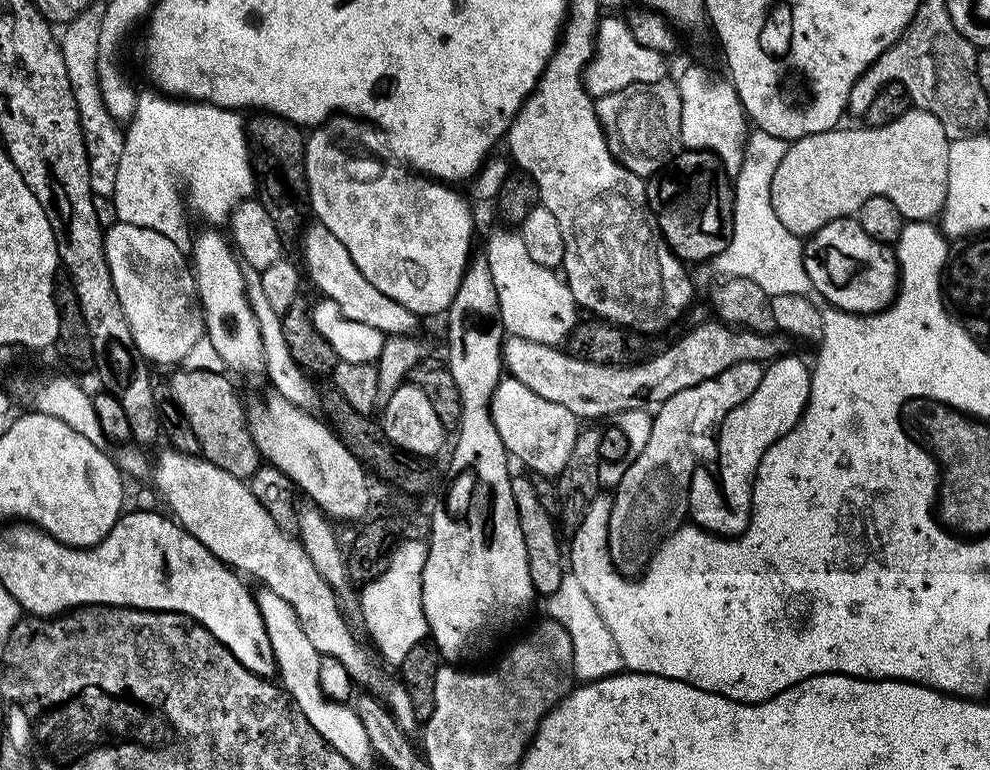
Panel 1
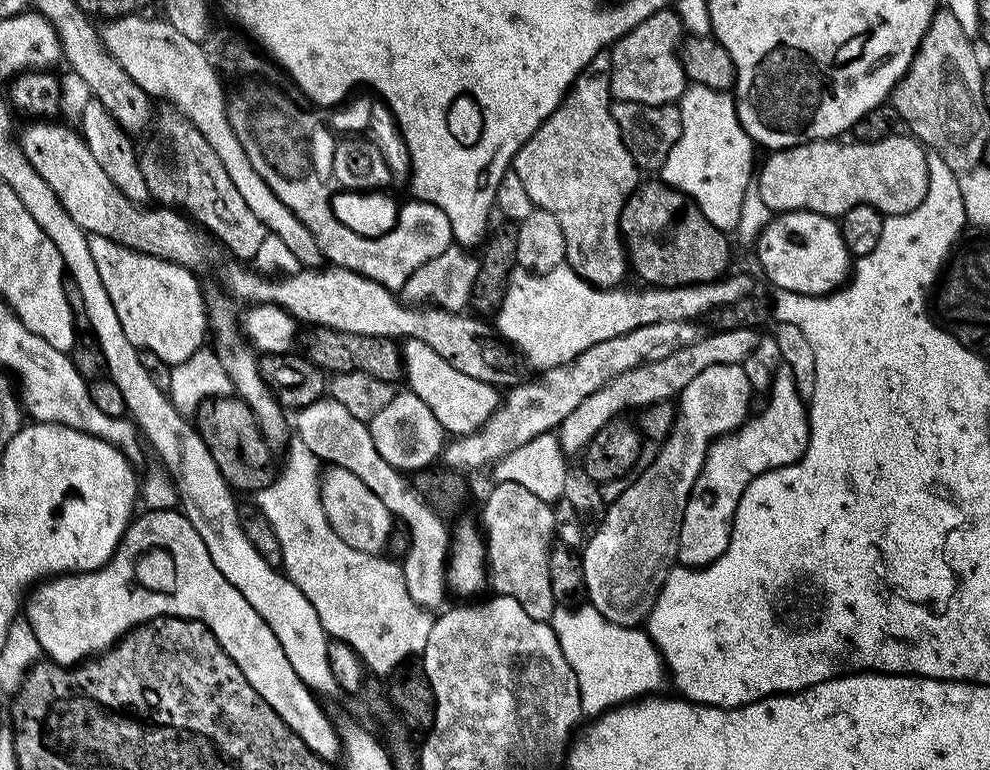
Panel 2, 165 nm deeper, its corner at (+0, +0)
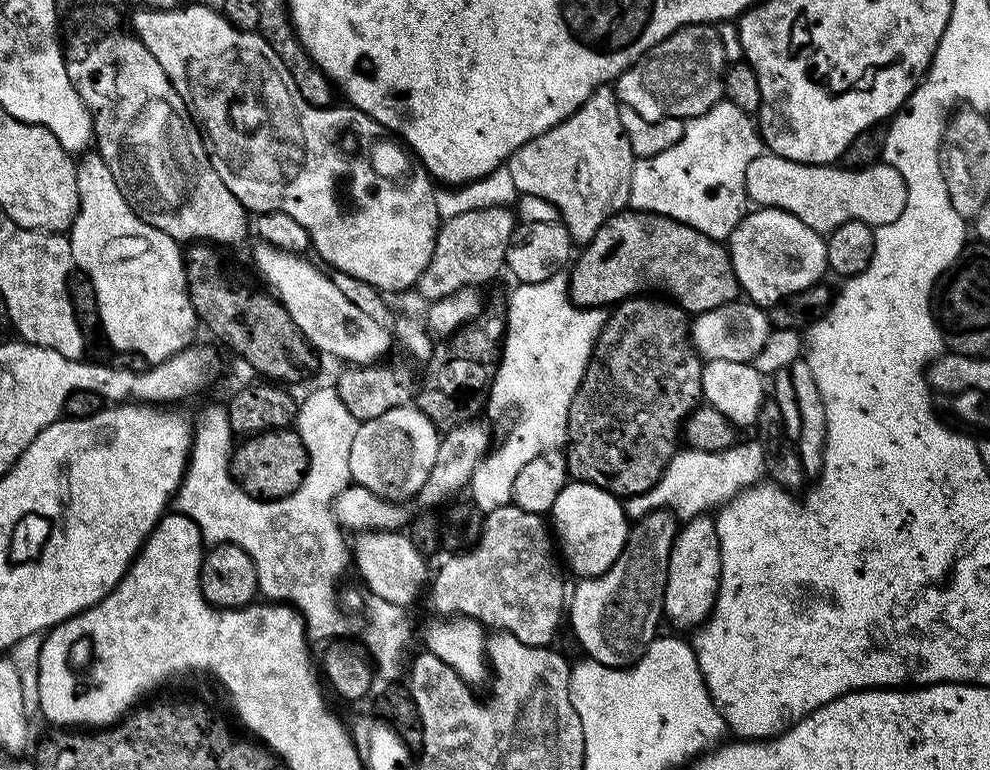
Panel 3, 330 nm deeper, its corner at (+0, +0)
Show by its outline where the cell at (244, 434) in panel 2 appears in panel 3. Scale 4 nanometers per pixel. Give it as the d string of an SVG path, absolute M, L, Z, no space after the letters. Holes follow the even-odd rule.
M277 430L274 432L257 432L255 434L249 435L247 438L241 439L239 441L240 445L235 445L234 451L230 456L230 467L232 469L232 479L240 485L240 488L244 492L249 492L251 496L255 496L257 500L280 500L283 496L289 496L294 494L294 490L298 490L298 486L302 486L302 478L306 474L308 469L308 445L306 443L305 437L301 436L299 432L295 430Z

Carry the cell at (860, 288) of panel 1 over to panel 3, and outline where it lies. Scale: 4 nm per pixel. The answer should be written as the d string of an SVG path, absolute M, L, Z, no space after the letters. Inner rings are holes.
M757 207L749 211L741 218L726 247L741 293L765 310L798 290L821 283L824 272L829 271L825 237L810 230L802 218L794 218L794 214L781 208Z

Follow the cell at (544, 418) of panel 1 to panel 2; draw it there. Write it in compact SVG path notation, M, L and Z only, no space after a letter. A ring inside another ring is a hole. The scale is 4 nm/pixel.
M408 338L402 344L402 376L408 384L407 391L418 394L426 406L430 406L430 414L438 418L445 433L453 437L469 436L482 427L501 403L502 396L493 385L478 382L478 378L470 378L459 370L454 370L442 354L434 354L426 342Z

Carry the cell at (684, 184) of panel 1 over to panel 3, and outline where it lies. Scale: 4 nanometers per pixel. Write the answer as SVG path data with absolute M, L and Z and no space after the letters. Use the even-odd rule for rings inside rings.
M625 210L617 212L615 216L611 216L605 224L598 230L598 234L594 234L594 238L588 244L583 245L584 252L575 257L574 265L576 269L570 272L568 276L568 294L572 297L572 303L581 308L598 308L601 306L615 306L622 300L629 299L641 294L659 294L661 297L667 298L671 303L676 304L679 308L683 308L689 314L697 312L705 312L706 310L714 310L715 308L727 309L728 305L733 303L741 295L740 283L732 269L732 257L728 255L727 247L721 241L710 238L706 234L702 234L698 230L694 230L694 226L686 226L682 222L678 222L669 216L663 216L657 212L638 212L635 210Z

